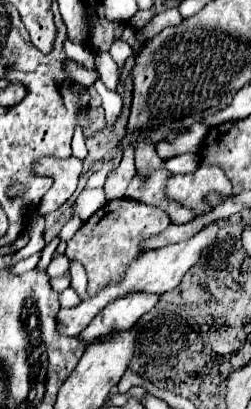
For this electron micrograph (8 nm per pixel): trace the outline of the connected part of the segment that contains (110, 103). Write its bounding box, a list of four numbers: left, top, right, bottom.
[94,78,122,127]

